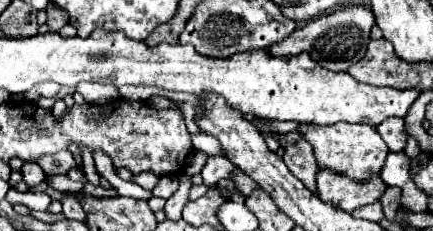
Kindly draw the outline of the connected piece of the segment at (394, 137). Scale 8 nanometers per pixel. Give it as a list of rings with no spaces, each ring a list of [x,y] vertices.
[[[389,117],[387,121],[383,121],[377,131],[381,135],[381,139],[387,143],[389,151],[403,151],[405,143],[407,143],[407,135],[403,131],[405,121],[401,117]]]

